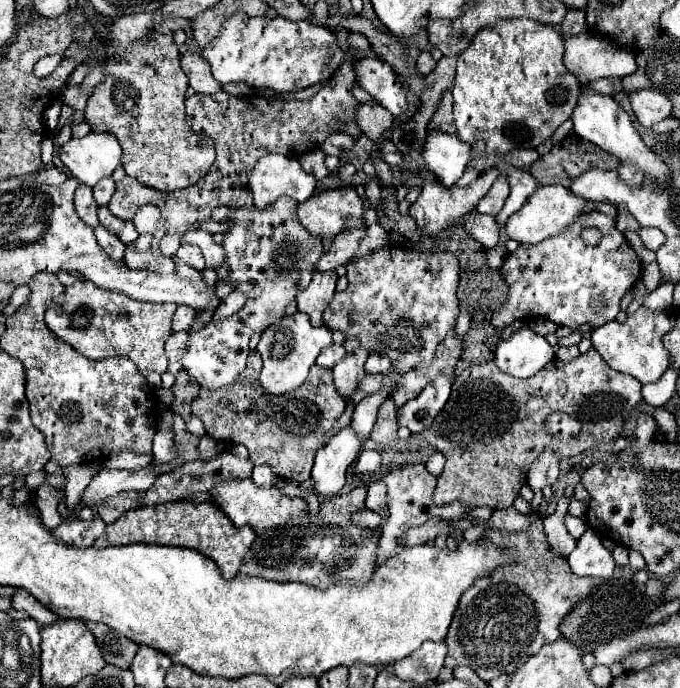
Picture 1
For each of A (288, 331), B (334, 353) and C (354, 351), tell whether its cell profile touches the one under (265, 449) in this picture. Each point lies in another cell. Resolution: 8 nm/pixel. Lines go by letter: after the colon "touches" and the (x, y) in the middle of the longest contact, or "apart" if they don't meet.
A: touches (262, 386)
B: touches (323, 367)
C: touches (335, 386)

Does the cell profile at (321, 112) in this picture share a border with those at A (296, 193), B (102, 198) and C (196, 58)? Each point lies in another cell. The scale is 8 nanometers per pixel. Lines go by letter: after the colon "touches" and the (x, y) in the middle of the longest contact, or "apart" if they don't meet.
A: touches (256, 162)
B: touches (112, 194)
C: touches (203, 93)

